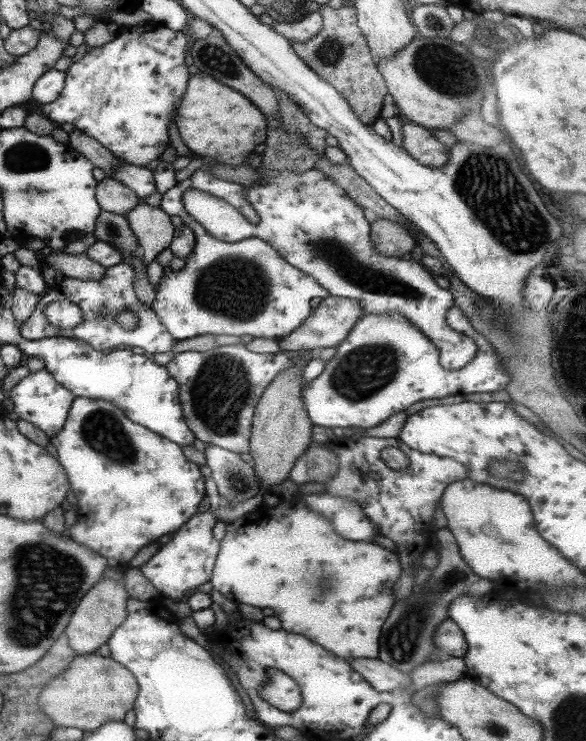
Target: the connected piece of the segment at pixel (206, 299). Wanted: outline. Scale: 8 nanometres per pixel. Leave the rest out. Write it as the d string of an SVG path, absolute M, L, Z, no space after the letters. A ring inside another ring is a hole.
M201 166L192 174L177 182L173 188L169 188L161 196L159 209L169 216L176 215L183 221L182 225L189 227L195 234L194 248L189 257L185 258L184 267L179 271L172 271L159 279L159 286L155 291L155 298L151 310L157 315L157 320L163 324L165 330L171 335L175 342L201 335L229 335L229 336L252 336L252 338L281 339L291 334L303 324L305 318L311 314L311 298L319 296L325 298L328 292L319 286L319 283L311 276L293 268L287 264L278 253L271 248L270 244L263 242L260 238L251 237L238 240L237 242L223 242L213 238L203 227L201 227L187 212L183 210L181 197L189 189L205 192L215 198L222 199L232 205L240 216L243 216L249 224L256 226L259 223L259 216L247 200L243 200L242 185L219 180L211 174L207 166Z

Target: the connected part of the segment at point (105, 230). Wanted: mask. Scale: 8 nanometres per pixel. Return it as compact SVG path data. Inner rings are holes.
M101 210L91 233L98 242L106 242L113 247L121 255L122 263L131 266L129 261L139 256L138 242L123 215Z

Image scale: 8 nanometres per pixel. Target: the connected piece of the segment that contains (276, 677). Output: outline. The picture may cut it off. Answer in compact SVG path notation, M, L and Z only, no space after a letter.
M274 668L265 670L267 682L258 690L258 696L281 712L292 713L297 710L302 696L297 683Z

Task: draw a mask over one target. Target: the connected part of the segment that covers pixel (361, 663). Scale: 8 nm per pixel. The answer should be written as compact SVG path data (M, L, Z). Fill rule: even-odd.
M353 658L347 662L350 670L359 672L363 680L370 684L376 692L389 692L389 690L409 690L411 688L411 679L397 671L393 666L389 666L375 659Z

